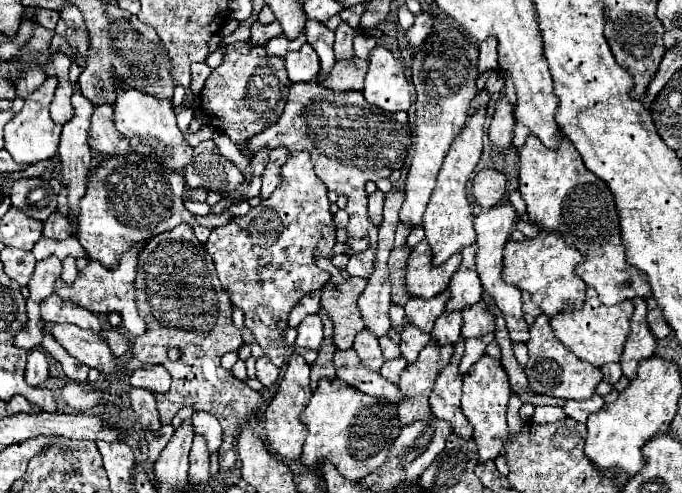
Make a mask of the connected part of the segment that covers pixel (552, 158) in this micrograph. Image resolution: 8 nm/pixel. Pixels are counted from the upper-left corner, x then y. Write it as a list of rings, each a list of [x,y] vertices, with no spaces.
[[[533,134],[527,138],[525,146],[519,148],[519,192],[527,204],[531,224],[539,230],[561,234],[567,244],[583,252],[583,262],[575,266],[575,274],[597,290],[605,306],[651,292],[643,272],[627,264],[619,230],[619,210],[609,186],[585,168],[579,152],[575,152],[575,146],[567,138],[559,136],[557,150],[545,148]]]

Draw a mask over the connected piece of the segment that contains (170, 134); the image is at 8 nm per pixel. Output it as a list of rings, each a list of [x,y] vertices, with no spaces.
[[[123,88],[119,90],[113,110],[115,110],[115,126],[123,136],[127,136],[133,152],[145,158],[153,158],[161,162],[165,168],[175,172],[183,172],[183,168],[191,162],[193,148],[183,142],[183,132],[177,126],[171,100],[157,100],[141,90]]]

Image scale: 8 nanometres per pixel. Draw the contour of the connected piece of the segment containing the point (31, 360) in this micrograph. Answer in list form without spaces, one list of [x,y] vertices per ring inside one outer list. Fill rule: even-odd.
[[[35,348],[27,356],[27,370],[25,380],[31,386],[41,386],[49,376],[49,358],[41,348]]]

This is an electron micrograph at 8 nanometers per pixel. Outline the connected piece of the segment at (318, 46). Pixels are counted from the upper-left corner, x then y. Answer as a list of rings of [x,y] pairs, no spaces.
[[[315,20],[307,22],[305,36],[307,36],[307,42],[313,46],[313,50],[319,54],[321,72],[319,72],[317,82],[323,84],[327,80],[327,76],[331,74],[331,68],[335,64],[335,54],[333,54],[333,38],[335,36],[325,24],[317,24]]]

